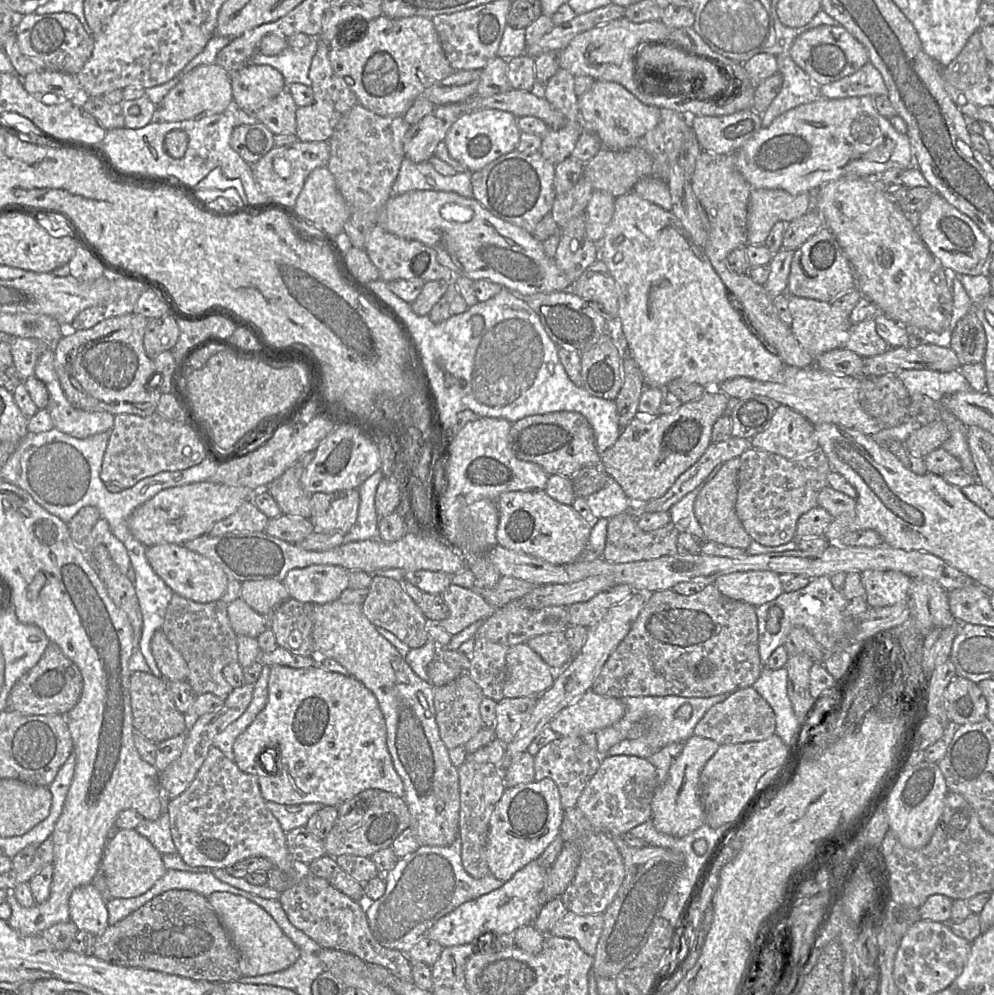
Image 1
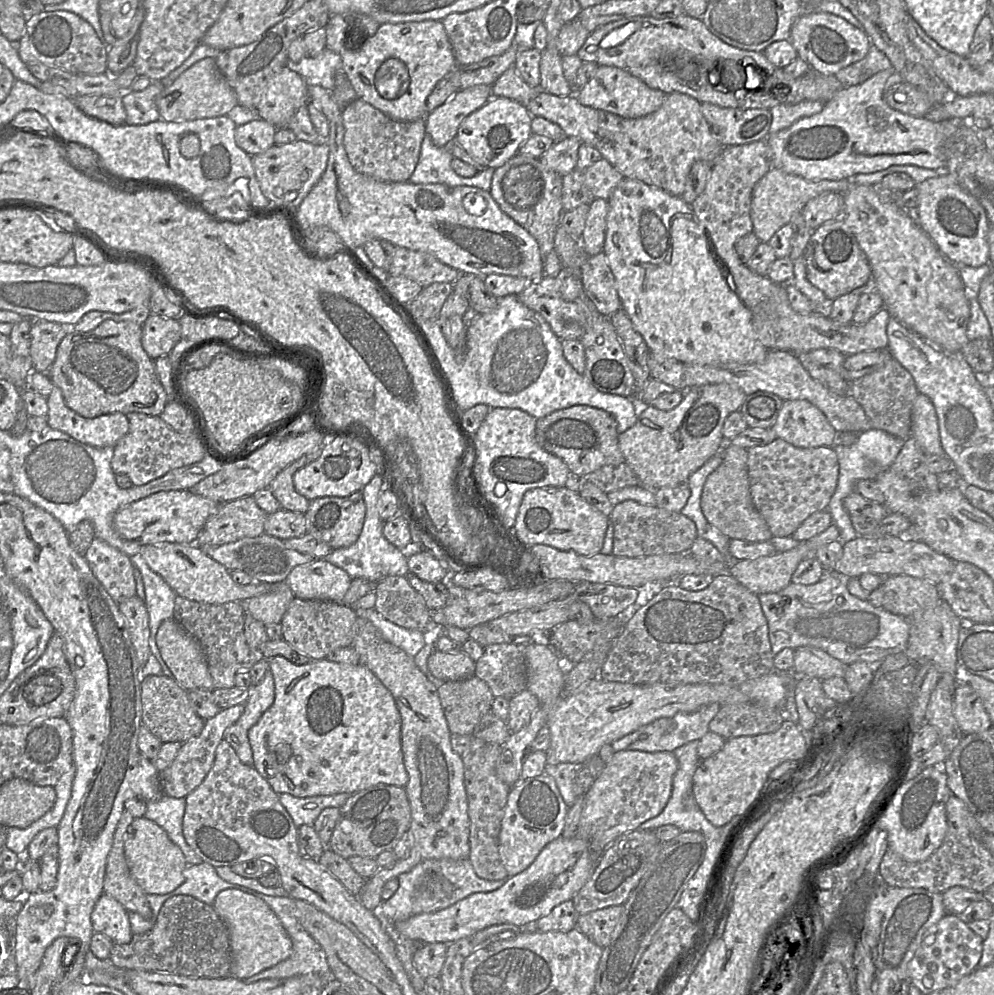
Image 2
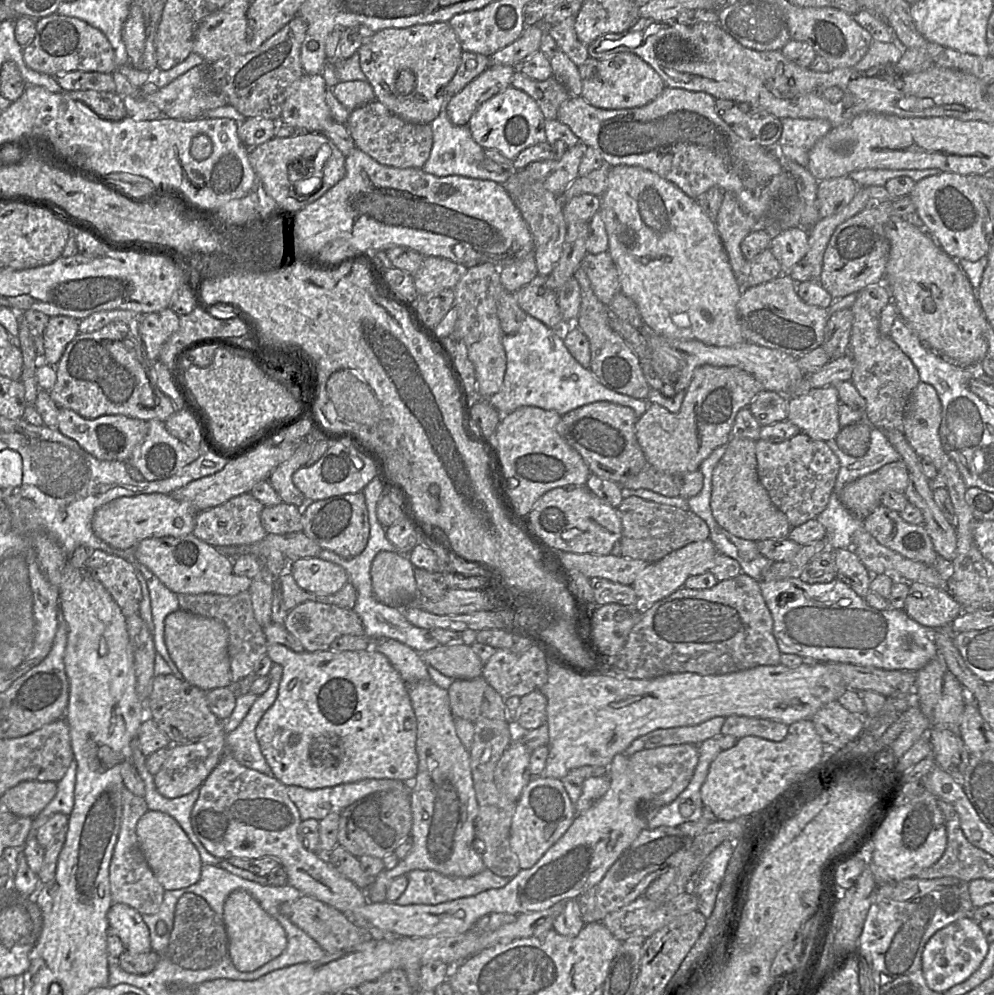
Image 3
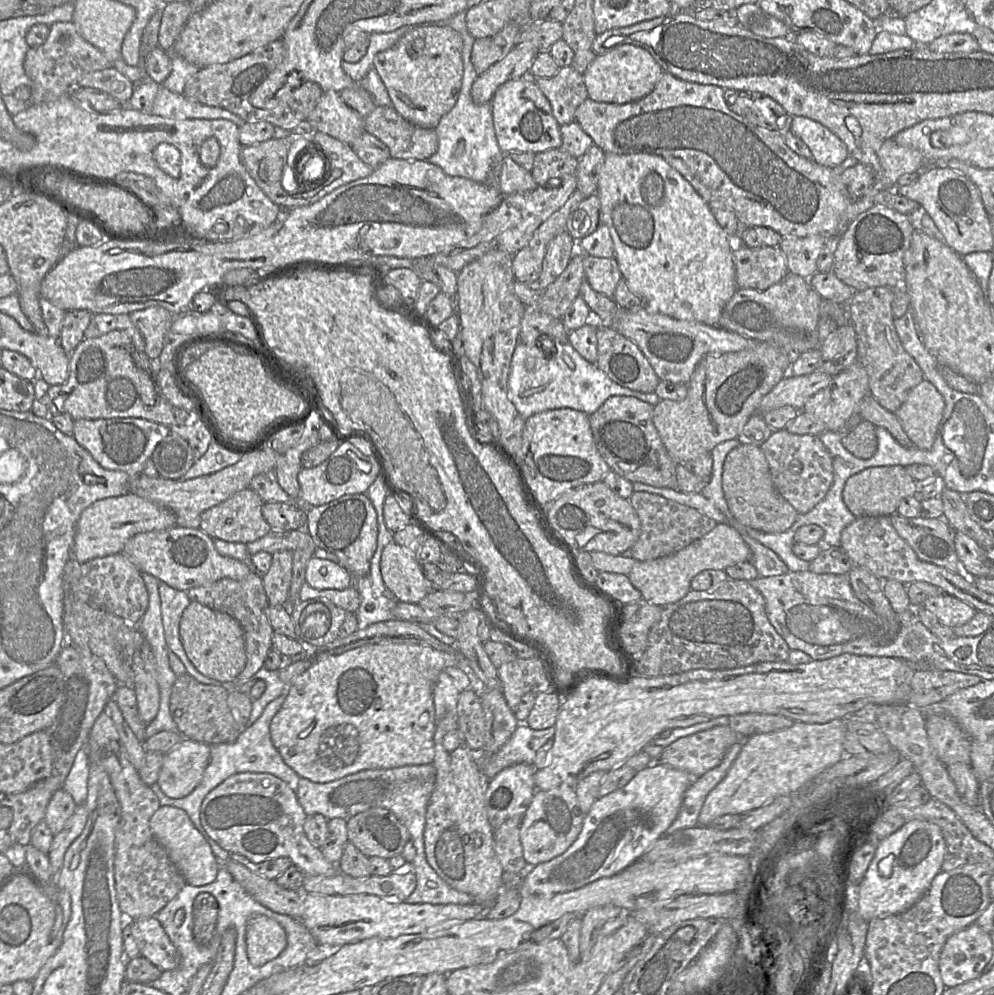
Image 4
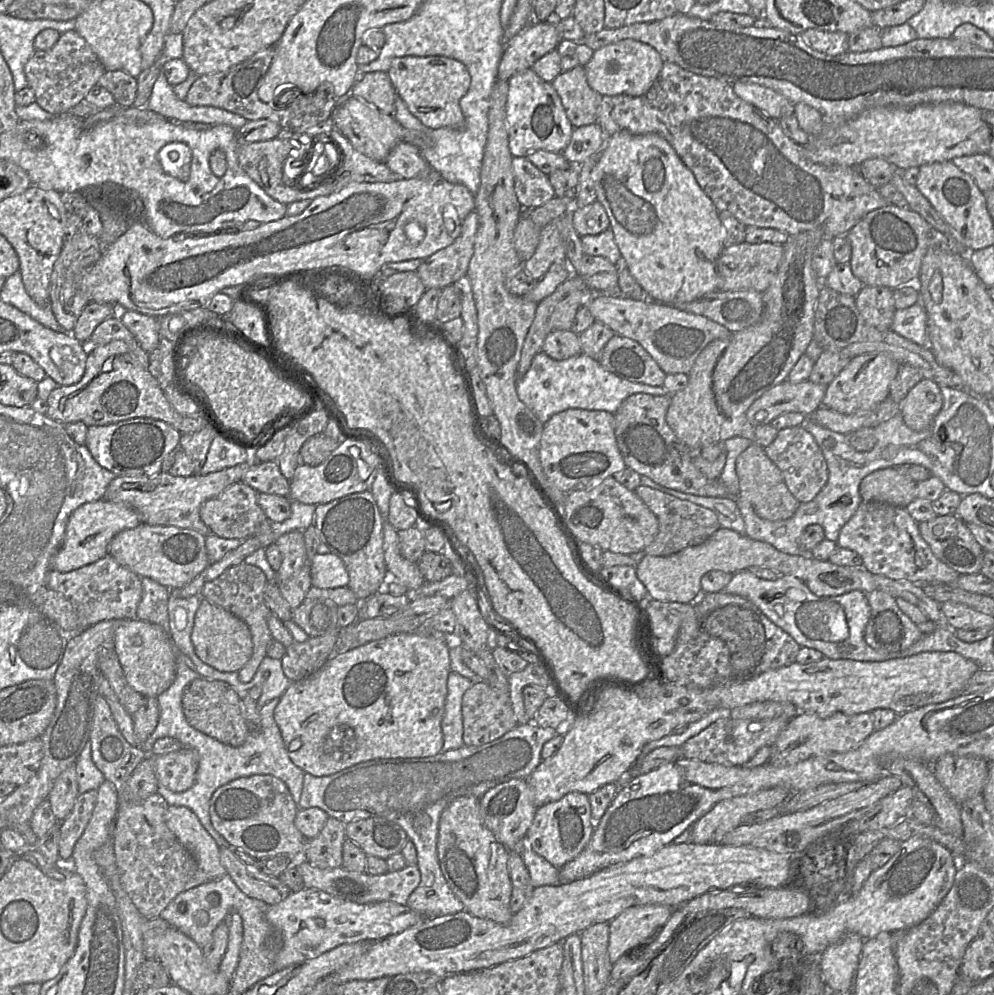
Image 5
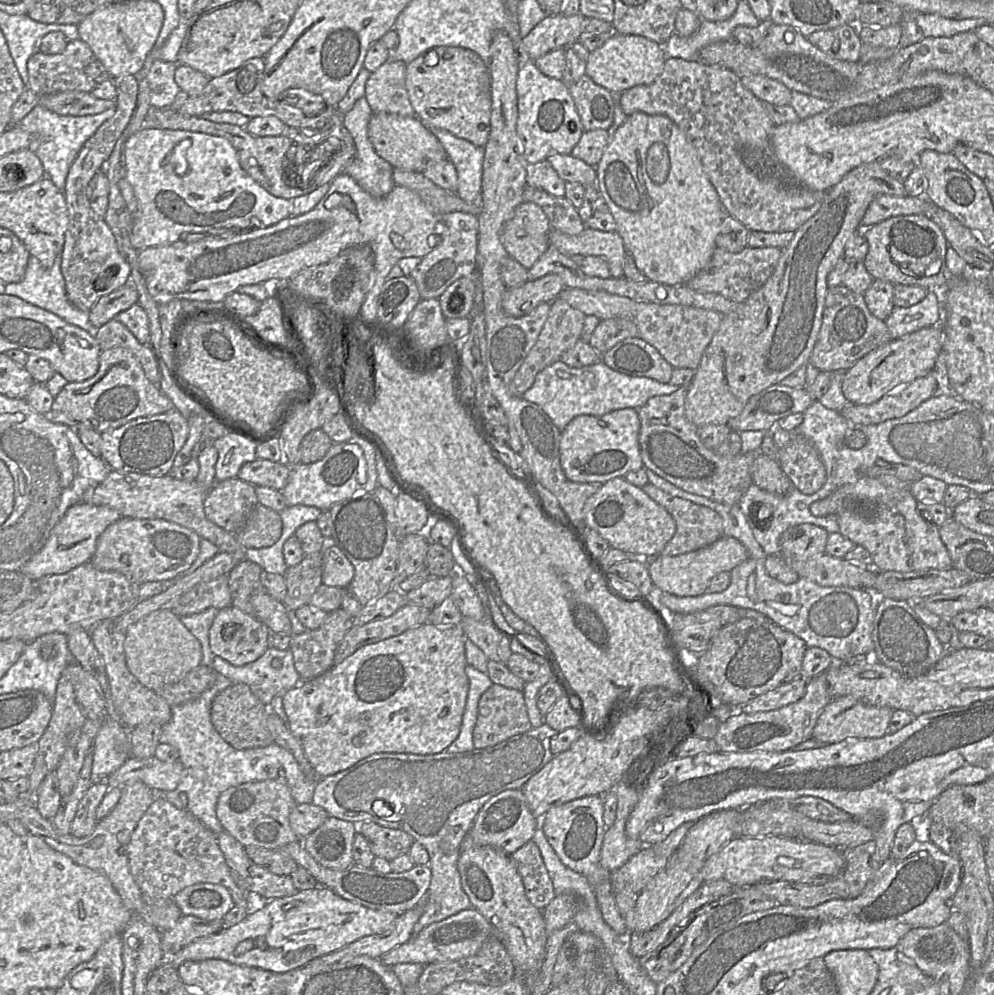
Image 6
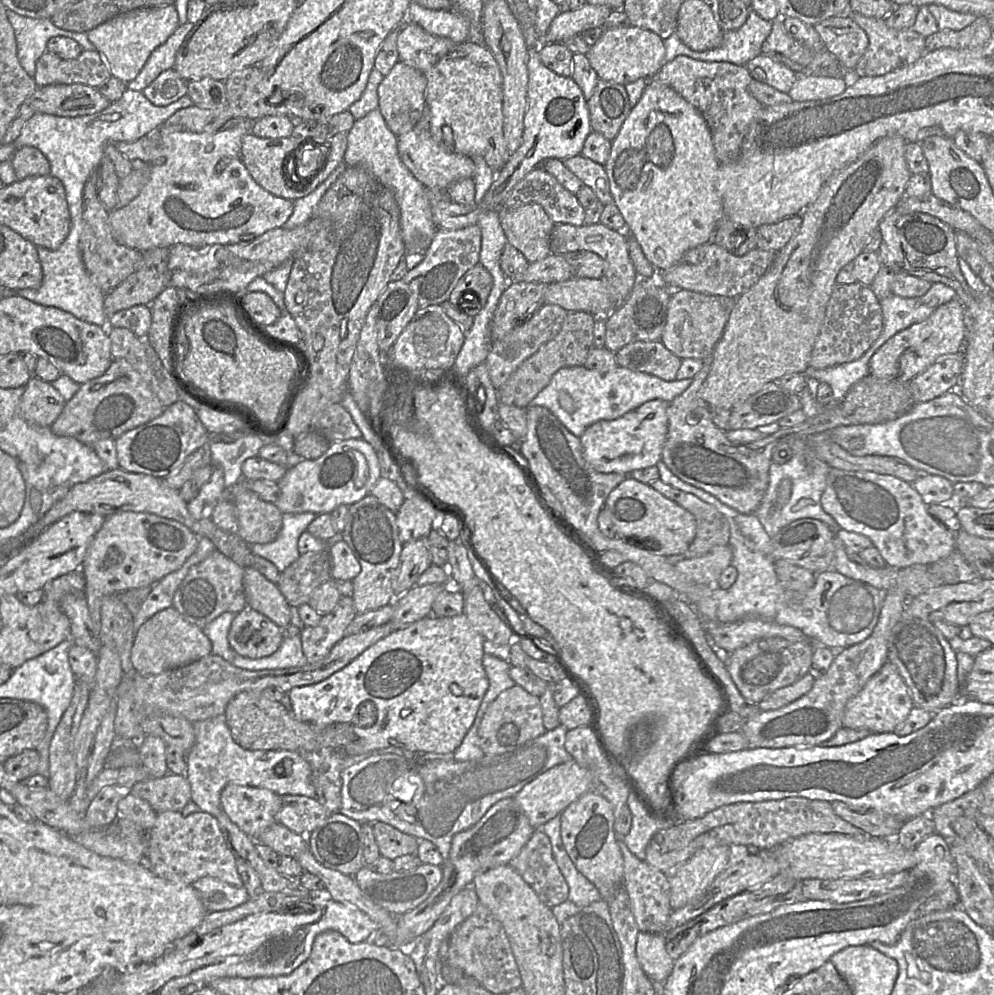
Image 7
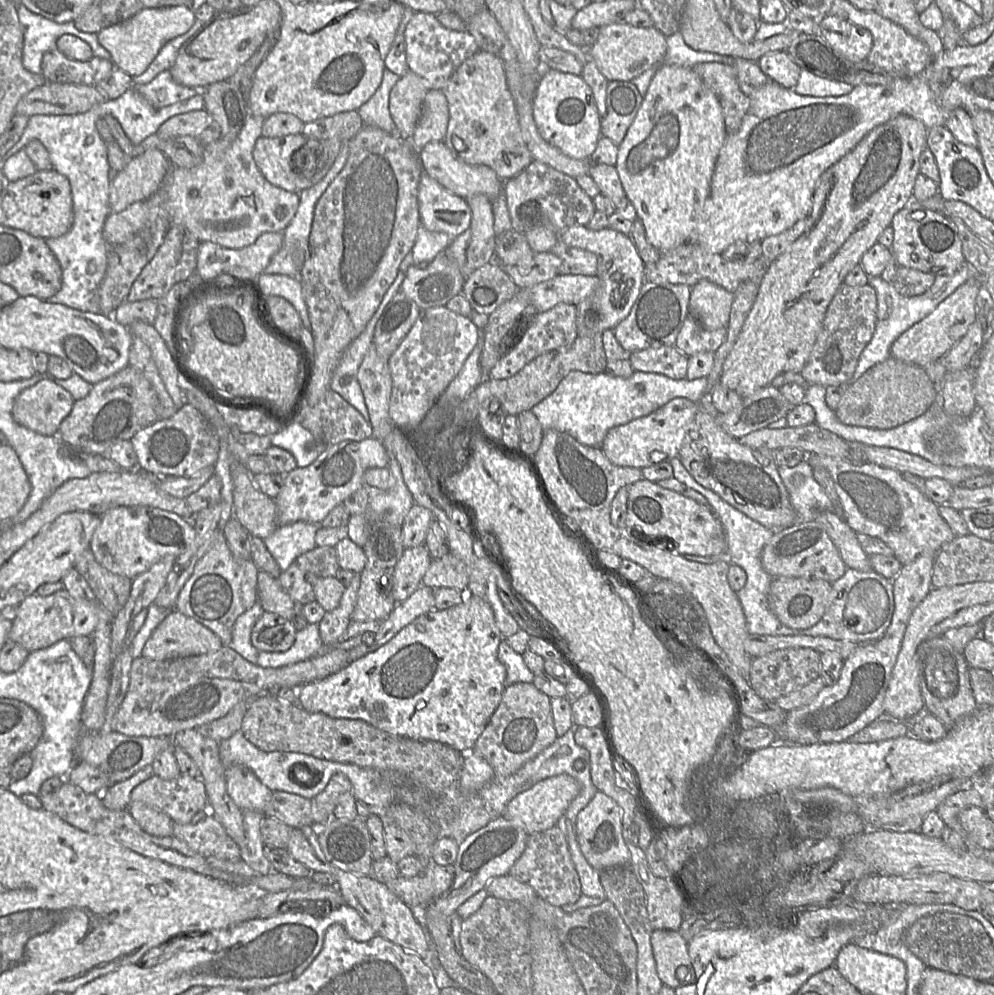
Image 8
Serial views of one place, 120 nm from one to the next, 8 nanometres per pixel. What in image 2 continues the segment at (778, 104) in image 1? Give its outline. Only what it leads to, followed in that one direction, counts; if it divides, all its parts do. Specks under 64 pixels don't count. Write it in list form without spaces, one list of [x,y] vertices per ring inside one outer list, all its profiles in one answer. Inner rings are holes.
[[[802,101],[797,104],[781,103],[770,109],[772,122],[770,134],[776,134],[787,129],[798,120],[815,115],[822,111],[824,103],[821,101]]]

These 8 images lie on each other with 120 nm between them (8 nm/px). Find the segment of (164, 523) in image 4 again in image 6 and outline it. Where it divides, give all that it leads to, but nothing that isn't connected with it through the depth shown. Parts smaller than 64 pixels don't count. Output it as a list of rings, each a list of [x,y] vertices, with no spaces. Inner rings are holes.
[[[79,502],[67,509],[62,518],[52,528],[43,547],[19,570],[35,582],[45,576],[64,574],[75,567],[87,563],[92,558],[98,537],[122,515],[107,506]]]

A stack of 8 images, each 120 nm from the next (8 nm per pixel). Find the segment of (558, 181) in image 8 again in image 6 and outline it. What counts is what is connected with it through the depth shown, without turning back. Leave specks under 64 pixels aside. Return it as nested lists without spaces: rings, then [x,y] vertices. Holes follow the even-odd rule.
[[[526,185],[523,191],[523,202],[532,202],[542,208],[549,219],[551,231],[557,230],[576,236],[586,228],[578,209],[565,197],[556,197],[542,189]]]

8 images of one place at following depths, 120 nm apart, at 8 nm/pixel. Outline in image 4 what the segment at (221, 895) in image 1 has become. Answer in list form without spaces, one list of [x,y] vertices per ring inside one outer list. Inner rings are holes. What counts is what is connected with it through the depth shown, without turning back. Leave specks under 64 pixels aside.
[[[252,915],[246,924],[246,950],[250,963],[263,966],[277,958],[287,946],[287,934],[275,920]]]

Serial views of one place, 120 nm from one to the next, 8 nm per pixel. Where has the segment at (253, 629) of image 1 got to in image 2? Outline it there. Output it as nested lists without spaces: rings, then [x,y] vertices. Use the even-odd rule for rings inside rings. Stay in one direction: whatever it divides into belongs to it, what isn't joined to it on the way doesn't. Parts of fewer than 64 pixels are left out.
[[[287,583],[272,584],[267,593],[240,601],[245,615],[261,621],[264,625],[280,623],[289,604],[295,598]]]

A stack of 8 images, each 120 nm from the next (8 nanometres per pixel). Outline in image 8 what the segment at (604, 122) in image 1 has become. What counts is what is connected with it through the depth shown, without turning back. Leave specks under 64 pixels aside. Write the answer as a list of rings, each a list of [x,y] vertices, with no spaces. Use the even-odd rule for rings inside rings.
[[[617,22],[599,27],[599,35],[595,43],[588,48],[591,59],[602,75],[608,80],[631,81],[647,69],[659,65],[667,51],[666,37],[655,27],[634,27],[625,22]]]

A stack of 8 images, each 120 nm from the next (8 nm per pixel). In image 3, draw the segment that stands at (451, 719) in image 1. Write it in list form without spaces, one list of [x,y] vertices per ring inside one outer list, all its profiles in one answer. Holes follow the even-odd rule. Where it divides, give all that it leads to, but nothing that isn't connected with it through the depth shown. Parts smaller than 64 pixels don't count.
[[[482,677],[458,679],[448,688],[451,712],[455,718],[475,722],[481,716],[481,706],[488,682]]]

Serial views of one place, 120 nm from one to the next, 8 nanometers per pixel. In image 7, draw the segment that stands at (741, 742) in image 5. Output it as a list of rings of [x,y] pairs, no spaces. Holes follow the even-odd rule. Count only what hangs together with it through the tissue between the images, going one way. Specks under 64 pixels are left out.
[[[900,589],[885,592],[881,613],[872,634],[861,643],[836,650],[829,669],[815,680],[807,694],[784,707],[761,711],[746,719],[741,733],[747,740],[748,749],[818,746],[842,728],[847,702],[856,696],[888,661],[888,639],[905,611],[909,599]]]

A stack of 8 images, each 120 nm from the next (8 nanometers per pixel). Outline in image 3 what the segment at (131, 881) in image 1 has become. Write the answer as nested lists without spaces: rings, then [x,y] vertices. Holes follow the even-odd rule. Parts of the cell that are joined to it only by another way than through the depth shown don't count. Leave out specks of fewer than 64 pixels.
[[[148,810],[139,819],[136,834],[149,867],[165,890],[186,888],[200,879],[203,863],[199,852],[172,816],[161,811]]]

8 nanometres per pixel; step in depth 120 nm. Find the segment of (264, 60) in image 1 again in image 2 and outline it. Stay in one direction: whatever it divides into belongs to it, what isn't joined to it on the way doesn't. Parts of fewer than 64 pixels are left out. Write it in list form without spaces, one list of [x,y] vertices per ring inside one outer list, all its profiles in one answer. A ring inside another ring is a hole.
[[[327,48],[316,56],[305,56],[298,62],[289,61],[287,67],[298,73],[307,85],[317,85],[328,91],[348,81],[342,72],[340,54]]]

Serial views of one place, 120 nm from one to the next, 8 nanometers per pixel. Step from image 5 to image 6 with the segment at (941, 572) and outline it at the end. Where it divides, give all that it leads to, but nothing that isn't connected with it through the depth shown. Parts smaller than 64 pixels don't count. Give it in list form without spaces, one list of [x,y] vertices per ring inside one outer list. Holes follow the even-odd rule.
[[[861,477],[852,484],[846,484],[835,490],[828,497],[811,504],[814,516],[835,515],[840,526],[840,533],[855,545],[863,546],[870,553],[872,567],[878,571],[896,571],[907,573],[918,570],[949,570],[953,567],[950,555],[941,540],[939,527],[926,521],[917,511],[918,501],[911,491],[897,490],[881,484],[877,478]]]

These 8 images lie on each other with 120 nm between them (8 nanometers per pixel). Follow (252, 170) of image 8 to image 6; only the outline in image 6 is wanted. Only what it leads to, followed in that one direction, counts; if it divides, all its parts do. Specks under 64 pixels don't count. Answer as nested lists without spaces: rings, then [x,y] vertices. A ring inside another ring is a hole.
[[[144,128],[124,145],[124,177],[133,187],[138,210],[133,216],[130,242],[137,250],[184,241],[189,234],[233,236],[237,230],[274,225],[291,216],[293,200],[276,197],[257,183],[240,165],[233,145],[224,137],[186,130]]]

